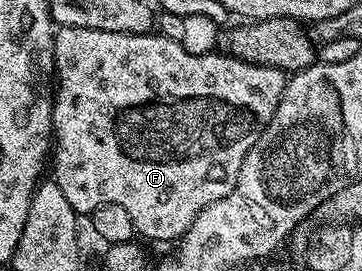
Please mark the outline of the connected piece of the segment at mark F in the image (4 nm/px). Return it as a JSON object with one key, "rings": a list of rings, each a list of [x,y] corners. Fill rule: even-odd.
{"rings":[[[59,27],[55,32],[55,74],[57,86],[53,91],[51,105],[51,130],[53,132],[53,178],[61,185],[61,193],[73,205],[76,216],[87,217],[101,205],[122,205],[129,213],[135,226],[136,236],[147,239],[171,239],[178,241],[197,221],[197,217],[209,205],[221,201],[235,187],[241,173],[241,165],[253,145],[269,125],[277,105],[287,88],[288,76],[276,67],[266,67],[260,63],[246,63],[226,53],[198,55],[189,53],[170,34],[130,35],[129,33],[105,33],[101,29],[81,29],[80,27]]]}

